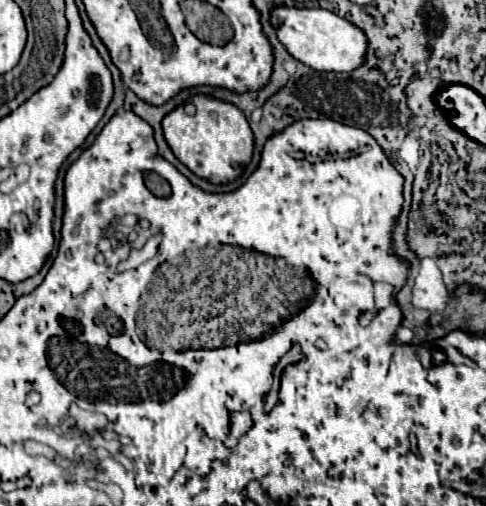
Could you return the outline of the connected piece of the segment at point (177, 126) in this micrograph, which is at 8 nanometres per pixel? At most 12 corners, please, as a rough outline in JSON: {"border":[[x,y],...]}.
{"border":[[195,94],[193,116],[161,122],[169,148],[213,184],[235,180],[253,154],[237,106]]}

